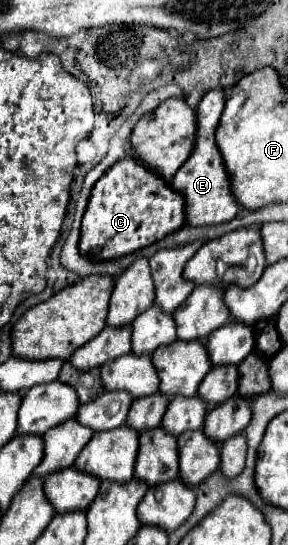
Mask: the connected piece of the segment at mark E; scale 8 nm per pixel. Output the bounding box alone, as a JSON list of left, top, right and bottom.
[170,89,240,227]

